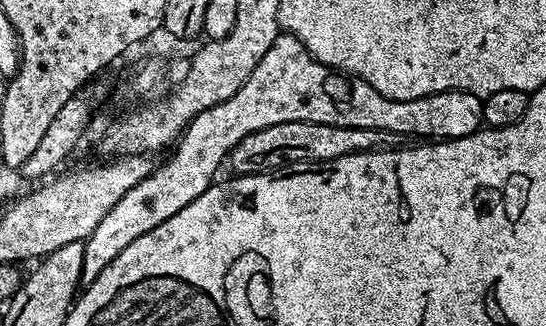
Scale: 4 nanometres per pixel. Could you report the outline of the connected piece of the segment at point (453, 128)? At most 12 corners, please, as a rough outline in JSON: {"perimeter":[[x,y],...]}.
{"perimeter":[[280,32],[83,242],[83,282],[216,181],[249,132],[309,120],[446,140],[483,99],[389,100]]}

